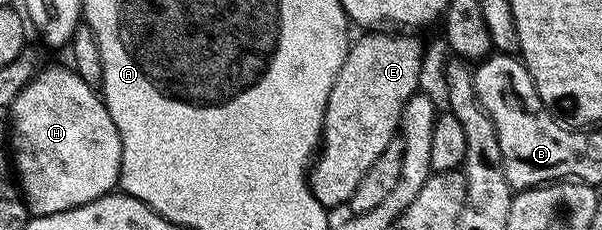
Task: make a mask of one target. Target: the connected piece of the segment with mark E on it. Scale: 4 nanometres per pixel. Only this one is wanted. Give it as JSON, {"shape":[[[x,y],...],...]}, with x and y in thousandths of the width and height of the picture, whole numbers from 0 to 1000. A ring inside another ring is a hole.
{"shape":[[[620,126],[611,143],[601,148],[606,152],[601,170],[588,165],[585,174],[580,226],[576,230],[576,265],[570,265],[570,300],[563,300],[563,335],[556,335],[556,370],[550,387],[550,422],[543,422],[543,474],[540,478],[540,504],[537,509],[537,561],[533,565],[530,670],[518,696],[517,739],[510,761],[513,839],[523,857],[523,874],[530,874],[530,891],[535,909],[547,909],[547,900],[571,904],[575,887],[578,887],[583,839],[590,839],[590,817],[596,809],[600,774],[610,757],[610,735],[616,735],[616,717],[623,717],[630,665],[636,665],[636,648],[643,648],[643,630],[650,630],[661,600],[669,474],[676,457],[676,439],[683,417],[694,409],[699,265],[708,239],[708,209],[703,200],[703,187],[698,187],[698,178],[686,157],[691,148],[659,143],[666,152],[645,152],[640,135],[645,130]]]}

